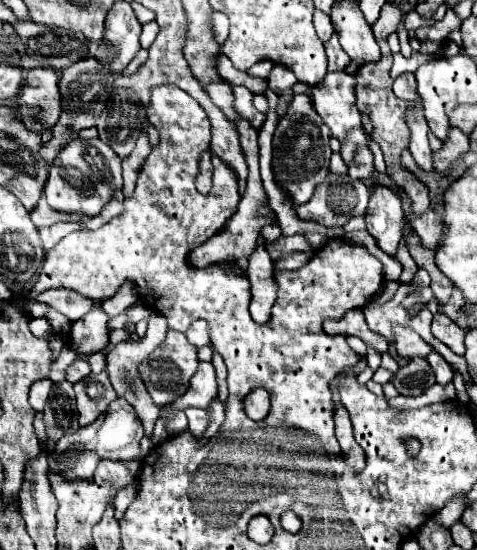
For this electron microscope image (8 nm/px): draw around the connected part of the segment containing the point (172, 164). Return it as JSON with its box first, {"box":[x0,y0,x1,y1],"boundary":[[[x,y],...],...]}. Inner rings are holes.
{"box":[27,84,383,444],"boundary":[[[165,84],[165,86],[157,86],[157,88],[153,88],[151,102],[149,102],[149,110],[147,110],[147,118],[149,118],[149,122],[157,128],[157,132],[159,132],[159,136],[161,136],[161,144],[159,144],[157,148],[153,148],[153,150],[151,150],[151,154],[145,158],[145,162],[143,162],[143,166],[141,166],[141,170],[139,170],[139,178],[137,178],[135,192],[133,192],[133,196],[131,196],[131,198],[127,198],[127,200],[125,200],[125,212],[123,212],[121,216],[113,218],[111,222],[107,222],[105,226],[101,226],[99,230],[93,230],[93,232],[73,232],[73,234],[65,236],[57,246],[53,246],[53,248],[45,254],[45,262],[43,262],[43,268],[41,268],[39,280],[31,286],[31,294],[27,296],[27,300],[29,300],[29,302],[35,302],[37,294],[41,294],[41,292],[45,292],[45,290],[49,290],[49,288],[61,288],[61,286],[65,286],[65,288],[77,290],[77,292],[81,292],[81,294],[85,294],[85,296],[95,298],[97,302],[101,302],[101,300],[111,298],[123,282],[131,280],[131,282],[137,286],[137,292],[139,292],[141,300],[143,300],[145,304],[149,304],[151,308],[157,308],[157,310],[159,310],[159,312],[169,320],[169,328],[179,330],[179,332],[185,332],[185,328],[187,328],[193,320],[197,320],[197,318],[203,318],[203,320],[207,320],[207,322],[209,322],[209,326],[211,326],[211,342],[213,342],[213,348],[223,356],[225,366],[227,366],[227,372],[229,372],[229,378],[227,378],[227,384],[229,384],[229,402],[227,402],[227,410],[225,410],[225,412],[227,412],[227,418],[225,418],[225,424],[223,424],[223,428],[221,428],[221,430],[239,430],[239,428],[245,428],[243,424],[251,424],[249,428],[263,428],[263,426],[303,428],[305,432],[315,434],[321,442],[333,442],[333,444],[335,444],[335,424],[333,424],[335,402],[331,400],[329,382],[331,382],[331,378],[333,378],[333,376],[337,376],[337,372],[347,370],[347,368],[349,368],[349,366],[353,366],[359,358],[357,358],[357,352],[353,352],[353,350],[347,346],[347,342],[345,342],[345,338],[343,338],[343,336],[337,336],[337,338],[327,336],[327,334],[323,332],[323,328],[321,328],[321,322],[323,322],[325,318],[333,318],[333,320],[337,320],[337,318],[341,318],[347,310],[363,308],[363,306],[365,306],[365,304],[367,304],[367,302],[377,294],[377,290],[383,286],[383,264],[381,264],[373,254],[369,254],[369,250],[367,250],[365,246],[359,246],[359,244],[347,242],[347,240],[343,240],[343,238],[331,238],[331,240],[327,240],[327,242],[325,242],[325,244],[323,244],[323,246],[313,254],[313,258],[309,260],[309,264],[307,264],[307,266],[303,266],[303,268],[299,268],[299,270],[283,270],[283,272],[275,272],[275,278],[277,278],[277,284],[279,284],[279,292],[277,292],[277,300],[275,300],[275,304],[273,304],[271,320],[269,320],[267,324],[263,324],[263,326],[255,324],[255,322],[251,320],[251,316],[249,316],[249,300],[251,300],[249,280],[235,278],[233,274],[229,274],[229,272],[225,272],[225,270],[221,270],[221,268],[217,268],[217,266],[209,266],[209,268],[205,268],[205,270],[199,270],[199,268],[193,268],[193,266],[186,262],[187,252],[191,252],[193,248],[197,248],[199,244],[203,244],[207,238],[211,238],[213,234],[217,234],[217,232],[225,226],[225,222],[235,214],[235,210],[229,210],[229,166],[225,166],[225,162],[223,162],[223,160],[221,160],[221,158],[211,150],[211,144],[209,144],[209,142],[211,142],[211,124],[209,124],[209,118],[207,118],[205,110],[203,110],[203,108],[199,106],[199,102],[197,102],[197,100],[193,100],[187,92],[179,90],[179,88],[177,88],[177,86],[173,86],[173,84]],[[205,152],[209,152],[209,154],[211,154],[211,160],[213,160],[213,166],[215,166],[215,172],[213,172],[213,188],[211,188],[211,192],[209,192],[207,196],[199,194],[199,192],[197,192],[197,188],[195,188],[197,166],[199,166],[199,160],[201,160],[201,156],[203,156]],[[255,388],[269,388],[271,402],[273,402],[273,406],[271,406],[271,416],[269,416],[269,420],[265,420],[265,422],[269,422],[269,424],[251,422],[251,420],[247,418],[245,410],[243,410],[243,400],[245,400],[245,396],[247,396],[251,390],[255,390]]]}

